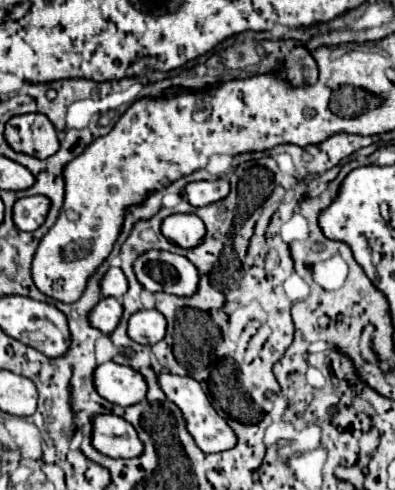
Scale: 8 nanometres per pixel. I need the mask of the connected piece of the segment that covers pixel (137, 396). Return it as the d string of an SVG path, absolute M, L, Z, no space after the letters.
M108 361L104 365L98 365L94 371L94 383L96 391L116 405L136 405L146 399L146 379L138 371L126 365L118 365L114 361Z

